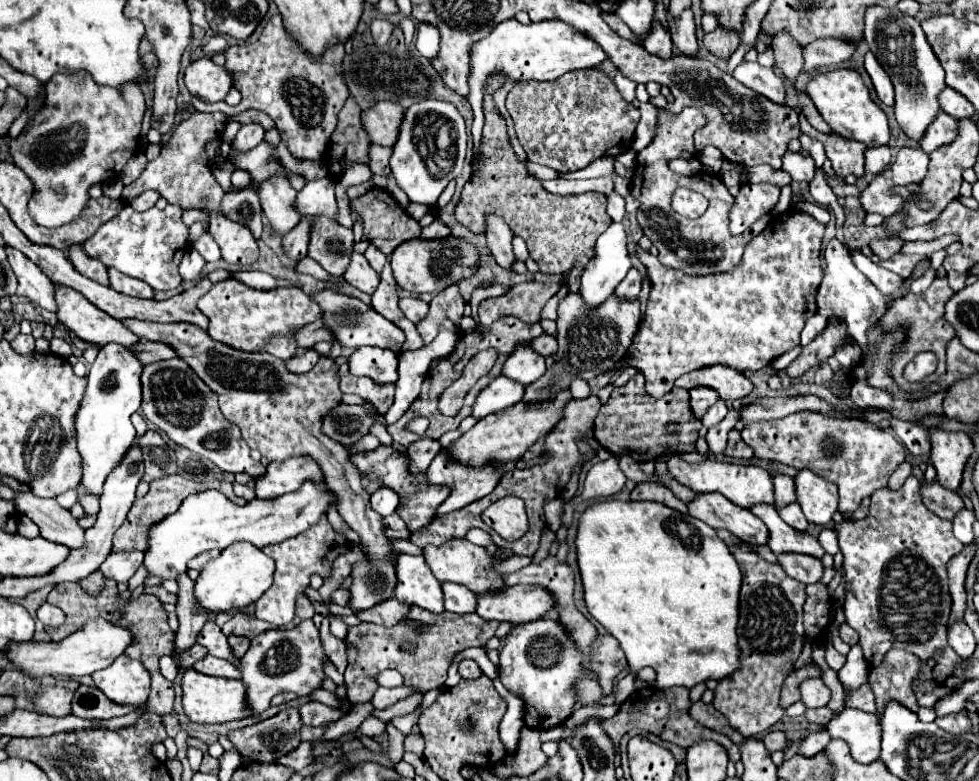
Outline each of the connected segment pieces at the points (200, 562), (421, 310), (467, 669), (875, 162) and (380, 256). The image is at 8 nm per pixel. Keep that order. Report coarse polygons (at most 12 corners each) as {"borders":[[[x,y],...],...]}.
{"borders":[[[210,550],[196,556],[190,563],[189,569],[200,569],[215,559],[221,552]],[[400,299],[400,309],[412,323],[426,317],[428,303]],[[460,661],[464,679],[478,679],[482,675],[476,661]],[[888,145],[866,151],[866,173],[878,175],[892,161]],[[370,245],[364,257],[378,273],[386,263],[386,255]]]}

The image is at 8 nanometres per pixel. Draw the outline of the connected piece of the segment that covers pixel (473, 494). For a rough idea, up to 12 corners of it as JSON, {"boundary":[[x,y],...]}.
{"boundary":[[438,453],[426,477],[452,487],[438,515],[486,497],[502,465],[468,467]]}

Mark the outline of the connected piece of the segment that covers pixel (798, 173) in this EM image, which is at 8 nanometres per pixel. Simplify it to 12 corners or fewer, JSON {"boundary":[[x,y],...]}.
{"boundary":[[786,151],[782,169],[794,181],[812,181],[814,159]]}

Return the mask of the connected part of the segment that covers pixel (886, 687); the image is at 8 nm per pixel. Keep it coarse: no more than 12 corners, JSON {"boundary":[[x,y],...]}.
{"boundary":[[890,649],[870,671],[876,707],[888,699],[918,713],[912,681],[924,661]]}

